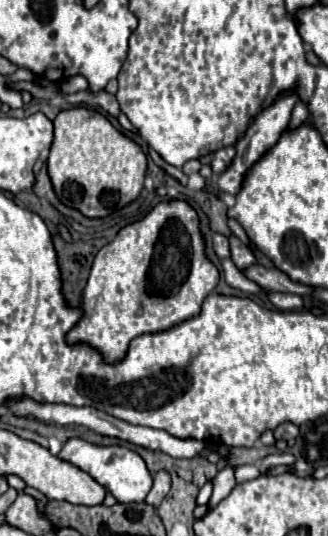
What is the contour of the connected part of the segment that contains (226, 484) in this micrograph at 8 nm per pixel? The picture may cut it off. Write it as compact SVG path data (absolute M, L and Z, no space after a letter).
M226 467L222 469L216 477L214 477L214 493L208 501L208 507L212 509L214 505L218 505L224 497L230 495L230 491L236 487L236 479L234 479L234 469L232 467Z

